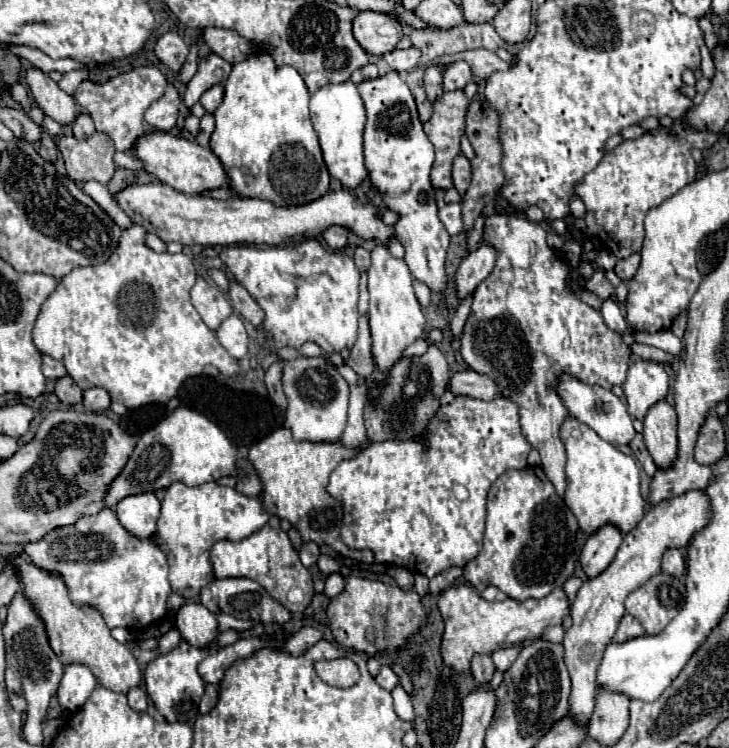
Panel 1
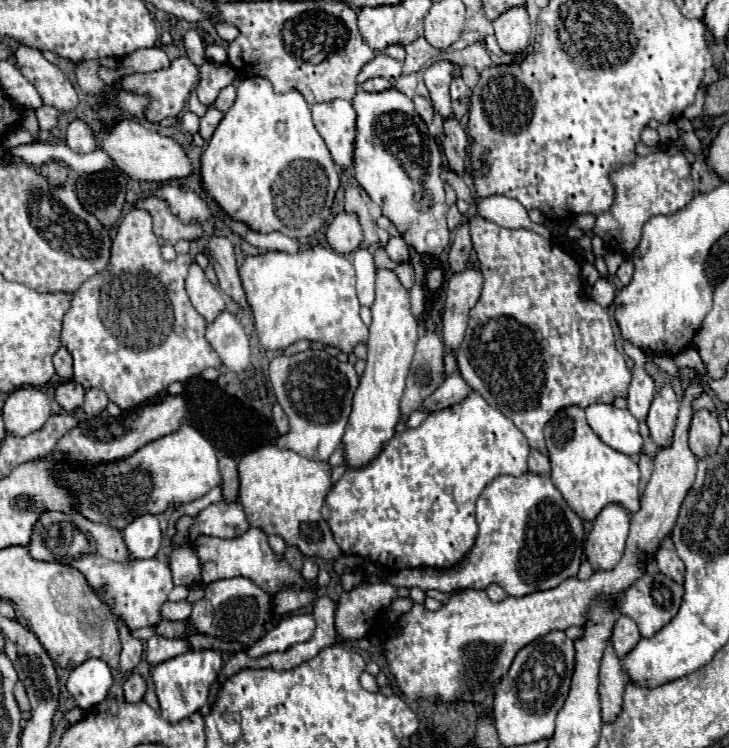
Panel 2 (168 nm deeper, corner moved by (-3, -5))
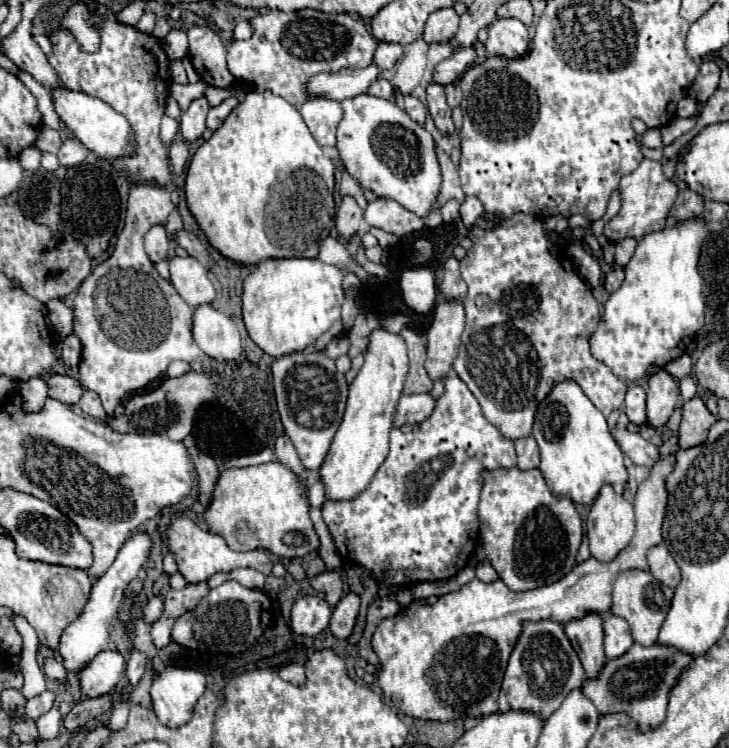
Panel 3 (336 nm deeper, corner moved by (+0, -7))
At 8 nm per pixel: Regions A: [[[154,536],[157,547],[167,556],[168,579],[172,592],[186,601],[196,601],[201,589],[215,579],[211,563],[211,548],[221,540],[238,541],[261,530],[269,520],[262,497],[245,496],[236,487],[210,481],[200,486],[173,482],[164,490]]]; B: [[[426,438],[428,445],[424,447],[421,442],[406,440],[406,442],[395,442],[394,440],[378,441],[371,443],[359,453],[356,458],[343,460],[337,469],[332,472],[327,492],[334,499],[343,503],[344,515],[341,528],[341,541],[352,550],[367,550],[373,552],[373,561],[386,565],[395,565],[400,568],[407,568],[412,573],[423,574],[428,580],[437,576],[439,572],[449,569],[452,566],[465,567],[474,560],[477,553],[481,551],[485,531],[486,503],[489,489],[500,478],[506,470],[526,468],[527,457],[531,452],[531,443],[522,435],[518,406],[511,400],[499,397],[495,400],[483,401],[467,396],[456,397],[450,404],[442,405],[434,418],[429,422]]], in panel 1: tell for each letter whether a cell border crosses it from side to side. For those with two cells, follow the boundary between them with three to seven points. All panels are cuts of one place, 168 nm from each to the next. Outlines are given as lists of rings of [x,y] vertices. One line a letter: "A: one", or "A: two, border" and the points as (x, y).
A: one
B: one

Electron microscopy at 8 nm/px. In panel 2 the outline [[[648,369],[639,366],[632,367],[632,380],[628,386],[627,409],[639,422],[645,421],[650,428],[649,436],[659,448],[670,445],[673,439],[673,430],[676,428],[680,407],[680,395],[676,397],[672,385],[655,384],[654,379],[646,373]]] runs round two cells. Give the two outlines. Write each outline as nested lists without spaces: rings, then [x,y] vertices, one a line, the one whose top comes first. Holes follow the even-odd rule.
[[[632,367],[632,380],[628,386],[627,409],[639,422],[646,421],[652,400],[658,390],[657,383],[646,373],[648,369]]]
[[[661,384],[658,385],[657,393],[652,400],[645,422],[650,428],[650,438],[652,438],[653,442],[656,443],[659,448],[670,445],[671,439],[673,439],[673,430],[676,428],[679,407],[680,395],[678,393],[678,396],[676,397],[676,393],[674,393],[672,385],[664,385],[664,387],[661,387]]]

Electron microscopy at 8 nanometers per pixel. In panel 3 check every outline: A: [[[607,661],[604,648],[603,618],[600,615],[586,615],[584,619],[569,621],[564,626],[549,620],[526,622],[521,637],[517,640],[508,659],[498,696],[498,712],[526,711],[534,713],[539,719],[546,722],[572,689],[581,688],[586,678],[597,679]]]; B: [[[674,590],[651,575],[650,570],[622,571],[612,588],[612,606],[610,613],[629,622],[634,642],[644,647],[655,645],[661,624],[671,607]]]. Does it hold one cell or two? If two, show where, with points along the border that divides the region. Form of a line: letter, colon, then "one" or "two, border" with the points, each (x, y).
A: two, border (564, 626), (563, 629), (566, 637), (576, 652), (586, 677)
B: one

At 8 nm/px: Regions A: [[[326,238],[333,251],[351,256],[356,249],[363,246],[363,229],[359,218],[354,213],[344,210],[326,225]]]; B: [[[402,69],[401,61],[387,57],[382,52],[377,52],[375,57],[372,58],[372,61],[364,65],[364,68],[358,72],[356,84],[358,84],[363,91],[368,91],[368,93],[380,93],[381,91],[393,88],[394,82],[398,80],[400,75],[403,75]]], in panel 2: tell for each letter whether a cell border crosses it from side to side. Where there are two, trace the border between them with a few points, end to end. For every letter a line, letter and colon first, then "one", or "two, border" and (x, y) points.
A: one
B: two, border (393, 83), (387, 78), (376, 76), (368, 78), (359, 86)

